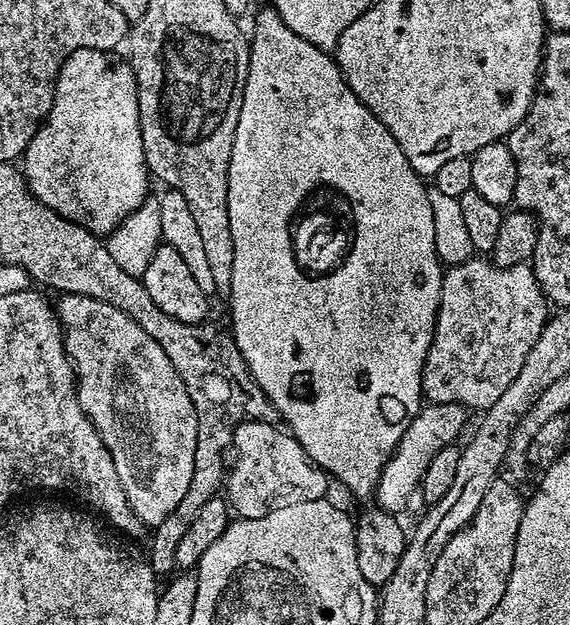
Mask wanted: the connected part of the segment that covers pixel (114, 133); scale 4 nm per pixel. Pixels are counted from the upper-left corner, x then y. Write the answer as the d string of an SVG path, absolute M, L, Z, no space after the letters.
M75 50L63 62L63 66L57 75L57 82L53 86L53 105L44 124L38 128L35 135L31 138L29 145L25 147L23 153L23 177L26 187L29 188L30 194L38 200L40 204L45 204L51 210L55 210L63 218L67 218L73 224L81 224L87 230L91 230L95 235L102 238L108 237L110 232L122 224L128 216L135 210L139 209L146 197L150 195L149 180L151 173L145 155L143 154L143 134L139 126L139 98L137 97L137 83L132 66L129 65L128 59L117 57L113 52L104 52L103 50Z

